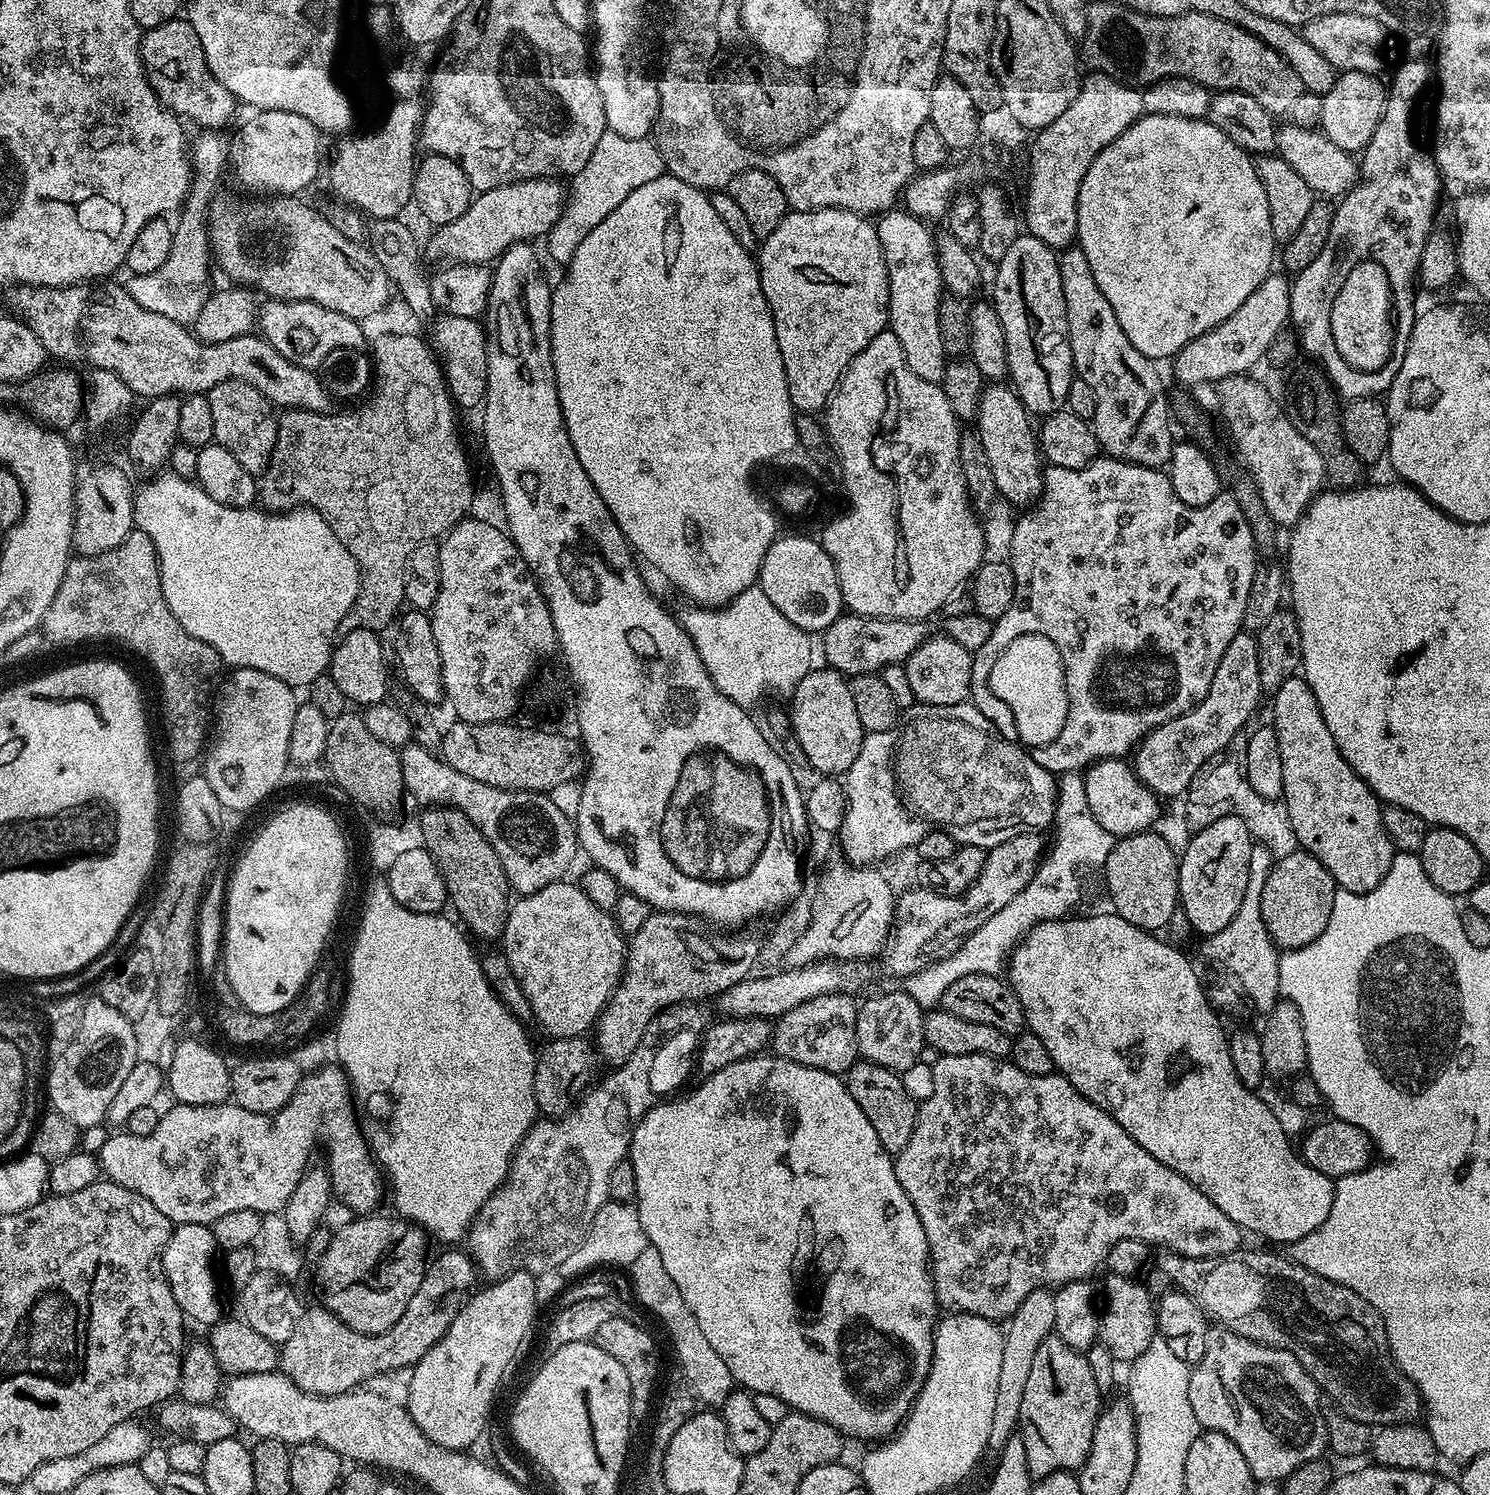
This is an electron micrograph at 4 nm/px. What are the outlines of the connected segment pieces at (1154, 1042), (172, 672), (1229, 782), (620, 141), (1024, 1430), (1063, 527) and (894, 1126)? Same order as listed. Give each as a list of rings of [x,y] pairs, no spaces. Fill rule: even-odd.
[[[1108,912],[1102,913],[1101,916],[1072,914],[1063,920],[1047,920],[1035,924],[1024,939],[1012,949],[1006,979],[1011,984],[1014,994],[1018,994],[1018,1002],[1022,1002],[1027,1031],[1042,1038],[1046,1050],[1050,1050],[1050,1058],[1059,1075],[1066,1076],[1090,1102],[1106,1109],[1118,1122],[1118,1126],[1122,1126],[1122,1130],[1126,1130],[1126,1134],[1130,1134],[1130,1138],[1134,1138],[1134,1142],[1138,1142],[1138,1146],[1146,1150],[1146,1154],[1154,1154],[1154,1158],[1158,1158],[1162,1166],[1170,1166],[1170,1170],[1182,1174],[1182,1178],[1186,1178],[1195,1188],[1202,1190],[1202,1194],[1206,1194],[1206,1198],[1210,1198],[1210,1202],[1214,1202],[1214,1206],[1218,1206],[1218,1210],[1222,1210],[1226,1218],[1233,1220],[1245,1233],[1253,1232],[1256,1236],[1265,1236],[1276,1244],[1294,1244],[1318,1226],[1322,1226],[1322,1222],[1326,1222],[1326,1214],[1330,1214],[1330,1206],[1334,1202],[1336,1186],[1333,1177],[1322,1174],[1314,1170],[1314,1166],[1304,1163],[1294,1144],[1292,1148],[1279,1118],[1272,1113],[1271,1106],[1262,1097],[1256,1096],[1260,1094],[1247,1088],[1242,1078],[1238,1078],[1228,1049],[1229,1033],[1224,1033],[1224,1028],[1216,1017],[1217,1009],[1206,988],[1204,992],[1203,986],[1200,985],[1200,976],[1192,969],[1191,962],[1174,945],[1159,940],[1159,935],[1144,932],[1120,916]]]
[[[133,530],[132,533],[125,538],[124,543],[106,554],[98,554],[97,556],[76,556],[75,558],[69,559],[68,572],[62,578],[62,584],[58,586],[58,594],[54,598],[54,602],[50,602],[50,606],[44,615],[42,621],[42,635],[49,645],[84,644],[87,640],[117,640],[118,643],[125,644],[130,651],[137,652],[137,654],[156,671],[156,676],[160,679],[160,696],[164,699],[164,720],[169,724],[168,748],[172,751],[173,758],[176,759],[176,762],[195,760],[205,751],[206,741],[209,739],[210,733],[210,709],[214,704],[214,686],[212,690],[212,683],[215,682],[216,675],[219,674],[220,668],[222,669],[222,661],[220,655],[218,655],[209,644],[193,636],[188,636],[186,630],[182,630],[178,618],[174,618],[170,606],[166,606],[166,598],[162,594],[162,582],[160,581],[160,559],[157,558],[154,546],[145,532]]]
[[[1242,730],[1230,738],[1226,748],[1212,759],[1208,759],[1194,774],[1190,786],[1185,793],[1186,816],[1184,824],[1189,835],[1196,835],[1211,822],[1216,822],[1222,814],[1220,802],[1242,803],[1240,815],[1247,823],[1253,839],[1262,842],[1276,857],[1280,859],[1286,854],[1297,851],[1299,844],[1294,834],[1293,826],[1290,824],[1289,811],[1286,810],[1284,802],[1279,800],[1264,799],[1250,786],[1246,778],[1246,749],[1249,745],[1248,732]]]
[[[605,130],[586,166],[571,177],[562,214],[546,237],[549,258],[560,266],[566,266],[574,258],[574,250],[582,246],[582,238],[586,238],[586,234],[606,218],[606,214],[618,210],[618,206],[622,206],[638,186],[654,182],[654,178],[665,175],[665,172],[662,154],[651,139],[622,138],[622,134]]]
[[[1058,1335],[1047,1336],[1022,1394],[1018,1435],[1026,1446],[1026,1466],[1033,1478],[1079,1470],[1090,1454],[1094,1430],[1102,1411],[1102,1390],[1094,1382],[1087,1355],[1071,1348]]]
[[[1097,458],[1092,461],[1091,464],[1087,464],[1084,468],[1079,468],[1078,470],[1070,470],[1069,468],[1063,468],[1062,466],[1048,466],[1044,468],[1044,491],[1041,492],[1039,500],[1035,504],[1031,505],[1027,509],[1028,512],[1016,525],[1012,528],[1012,557],[1010,557],[1010,563],[1012,566],[1012,573],[1014,574],[1014,602],[1010,602],[1010,610],[1006,610],[1006,614],[1002,614],[995,620],[992,626],[992,633],[990,638],[986,638],[986,642],[983,643],[982,647],[974,653],[972,658],[972,666],[978,666],[980,670],[986,668],[986,658],[994,658],[988,674],[986,674],[986,688],[988,692],[998,698],[1002,696],[1004,690],[1012,690],[1012,688],[1004,688],[1004,682],[1016,682],[1016,692],[1020,692],[1024,696],[1024,702],[1026,702],[1026,696],[1028,696],[1028,714],[1038,714],[1038,698],[1036,698],[1036,690],[1040,690],[1042,686],[1042,696],[1048,696],[1048,690],[1046,688],[1054,688],[1054,718],[1052,720],[1060,720],[1064,718],[1064,684],[1062,684],[1062,668],[1066,666],[1068,668],[1068,674],[1066,678],[1094,678],[1094,716],[1096,716],[1096,730],[1094,730],[1094,724],[1092,724],[1092,738],[1086,742],[1086,744],[1080,744],[1078,750],[1072,750],[1072,756],[1064,762],[1064,764],[1047,764],[1044,769],[1053,774],[1059,774],[1061,772],[1080,772],[1081,770],[1087,769],[1089,766],[1096,763],[1097,760],[1114,760],[1117,758],[1124,758],[1129,755],[1135,749],[1136,745],[1144,739],[1146,734],[1150,734],[1158,726],[1162,726],[1166,722],[1170,722],[1174,718],[1178,718],[1182,714],[1189,712],[1192,707],[1196,704],[1200,704],[1206,698],[1206,694],[1210,690],[1210,682],[1214,682],[1214,670],[1218,670],[1218,662],[1222,662],[1222,654],[1226,654],[1226,646],[1230,646],[1230,641],[1234,639],[1234,634],[1238,634],[1242,630],[1242,625],[1244,622],[1244,615],[1246,614],[1246,598],[1250,598],[1250,582],[1254,582],[1254,574],[1256,573],[1258,567],[1258,553],[1256,551],[1256,543],[1254,542],[1254,534],[1250,530],[1250,522],[1246,522],[1246,514],[1242,514],[1242,510],[1238,506],[1235,496],[1232,495],[1231,491],[1224,490],[1221,491],[1213,500],[1207,501],[1201,506],[1201,508],[1191,508],[1186,506],[1186,502],[1182,502],[1178,498],[1178,494],[1174,494],[1174,486],[1168,481],[1167,475],[1161,469],[1158,468],[1147,468],[1141,464],[1131,464],[1125,460],[1113,460],[1111,458]],[[1032,654],[1040,654],[1040,664],[1032,664],[1030,660],[1032,658],[1038,658],[1038,656],[1032,656]]]
[[[860,1058],[846,1073],[846,1083],[854,1102],[862,1106],[862,1114],[870,1118],[870,1126],[874,1126],[874,1134],[878,1134],[878,1142],[888,1152],[901,1152],[910,1142],[910,1134],[914,1134],[918,1100],[908,1093],[908,1088],[899,1080],[895,1071],[873,1064],[871,1061]]]

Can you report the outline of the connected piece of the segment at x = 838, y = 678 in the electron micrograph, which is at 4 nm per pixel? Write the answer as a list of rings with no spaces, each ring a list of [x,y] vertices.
[[[827,666],[817,667],[798,682],[794,693],[796,709],[790,712],[794,740],[800,744],[807,767],[817,768],[825,777],[847,774],[862,750],[865,738],[862,722],[858,722],[858,709],[854,706],[852,685],[843,672]]]

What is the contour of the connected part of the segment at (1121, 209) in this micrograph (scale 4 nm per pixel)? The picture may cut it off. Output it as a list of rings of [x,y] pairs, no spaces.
[[[1174,114],[1140,116],[1129,128],[1122,130],[1118,138],[1110,141],[1100,151],[1098,158],[1094,158],[1094,162],[1090,162],[1090,170],[1086,170],[1086,178],[1082,178],[1082,190],[1078,190],[1076,209],[1076,240],[1086,254],[1086,262],[1090,262],[1090,270],[1094,273],[1094,282],[1098,282],[1098,290],[1106,294],[1106,302],[1110,302],[1110,310],[1114,310],[1114,318],[1118,318],[1118,326],[1122,326],[1134,350],[1153,362],[1175,357],[1182,346],[1230,318],[1230,314],[1234,314],[1234,310],[1238,310],[1238,306],[1242,306],[1242,302],[1246,302],[1246,298],[1250,298],[1250,294],[1254,294],[1254,290],[1258,290],[1260,283],[1273,271],[1272,251],[1275,248],[1277,251],[1278,244],[1272,239],[1270,206],[1266,202],[1266,190],[1262,190],[1262,182],[1258,182],[1253,157],[1226,134],[1222,134],[1222,130],[1207,118],[1178,118]]]

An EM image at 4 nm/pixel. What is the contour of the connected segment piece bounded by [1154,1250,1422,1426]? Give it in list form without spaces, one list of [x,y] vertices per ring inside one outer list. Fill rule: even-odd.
[[[1160,1250],[1154,1256],[1154,1264],[1160,1267],[1160,1272],[1168,1280],[1173,1280],[1175,1287],[1179,1291],[1185,1292],[1186,1295],[1200,1307],[1201,1313],[1207,1314],[1219,1327],[1228,1328],[1234,1334],[1238,1334],[1247,1340],[1253,1340],[1259,1344],[1265,1344],[1271,1348],[1281,1348],[1290,1354],[1294,1354],[1294,1358],[1298,1358],[1298,1362],[1310,1374],[1310,1378],[1316,1383],[1316,1387],[1327,1399],[1333,1400],[1342,1412],[1345,1412],[1350,1418],[1354,1418],[1358,1422],[1369,1426],[1383,1426],[1385,1424],[1411,1424],[1419,1421],[1422,1416],[1422,1401],[1420,1392],[1414,1386],[1414,1382],[1408,1375],[1396,1365],[1396,1360],[1392,1356],[1392,1352],[1388,1348],[1388,1335],[1384,1329],[1382,1318],[1378,1314],[1378,1310],[1374,1306],[1370,1306],[1370,1302],[1366,1298],[1362,1298],[1354,1290],[1350,1290],[1346,1286],[1342,1286],[1338,1282],[1330,1282],[1326,1278],[1322,1278],[1318,1274],[1314,1274],[1310,1270],[1306,1270],[1306,1266],[1302,1266],[1299,1262],[1289,1258],[1287,1255],[1279,1256],[1276,1252],[1244,1252],[1245,1250],[1237,1250],[1228,1253],[1226,1256],[1207,1256],[1206,1258],[1190,1258],[1189,1256],[1179,1256],[1178,1253],[1171,1250]]]

